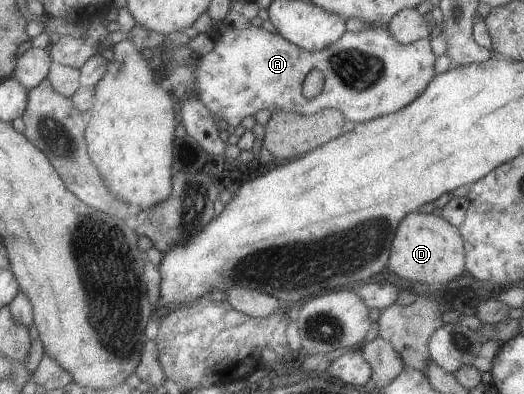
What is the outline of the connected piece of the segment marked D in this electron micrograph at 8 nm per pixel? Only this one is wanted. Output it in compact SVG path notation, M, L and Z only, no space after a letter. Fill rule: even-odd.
M417 210L412 211L400 221L396 229L387 269L393 271L393 273L397 273L399 277L429 285L447 285L447 283L455 281L457 277L459 279L466 277L466 257L463 236L459 228L445 221L442 216L426 214Z

